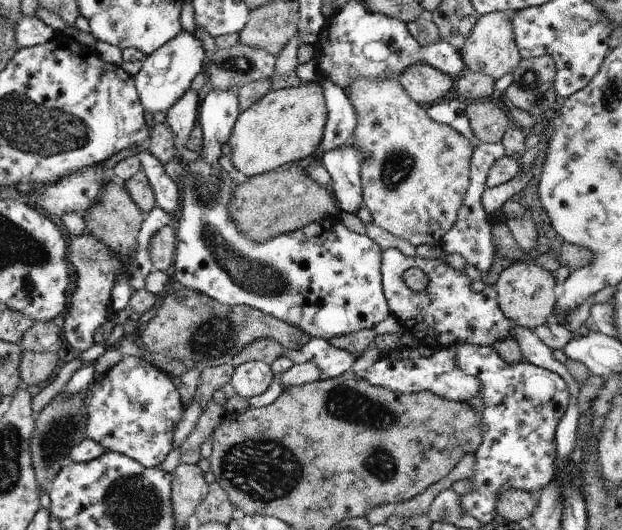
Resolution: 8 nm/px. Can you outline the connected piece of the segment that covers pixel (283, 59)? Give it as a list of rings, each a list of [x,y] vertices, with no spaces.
[[[295,38],[284,48],[283,52],[275,55],[276,65],[272,74],[272,85],[284,89],[303,83],[296,73],[299,64],[298,50],[302,44],[298,38]]]

